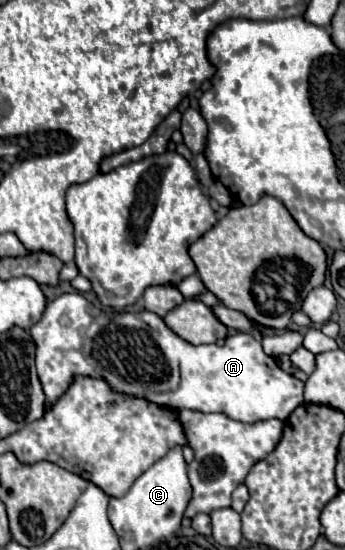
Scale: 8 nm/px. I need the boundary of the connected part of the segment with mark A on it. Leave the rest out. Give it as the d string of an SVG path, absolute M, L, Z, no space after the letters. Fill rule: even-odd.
M79 292L61 294L47 304L41 320L31 328L35 340L35 366L45 392L45 410L55 404L71 386L75 376L91 376L105 380L115 392L137 396L153 404L171 408L189 408L197 412L221 412L231 420L255 424L267 418L287 420L289 414L303 404L305 384L295 376L283 372L275 358L267 356L251 334L237 332L227 336L223 344L199 344L193 346L177 336L161 316L141 310L141 312L115 312L99 310L87 302Z

